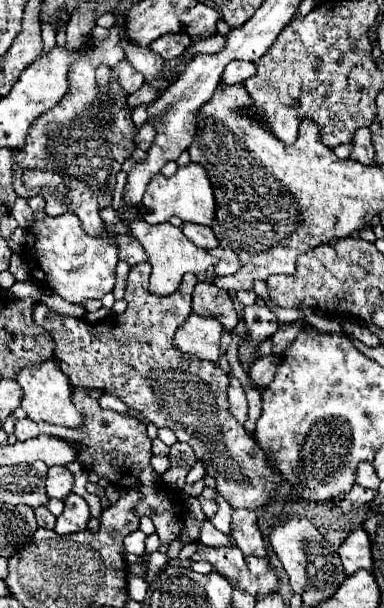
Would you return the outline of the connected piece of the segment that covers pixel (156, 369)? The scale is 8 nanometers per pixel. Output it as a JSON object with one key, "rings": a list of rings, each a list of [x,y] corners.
{"rings":[[[138,263],[130,269],[124,297],[128,309],[122,315],[110,313],[90,323],[50,311],[38,301],[32,311],[32,321],[56,339],[54,359],[72,387],[102,389],[104,393],[116,395],[128,407],[144,413],[158,429],[172,429],[178,441],[188,443],[198,461],[204,461],[208,475],[216,479],[218,491],[232,507],[258,509],[272,499],[280,475],[266,467],[264,451],[232,417],[226,395],[230,377],[218,363],[184,355],[172,347],[176,329],[192,311],[190,303],[196,277],[192,273],[184,275],[172,295],[158,297],[148,291],[150,269],[148,263]]]}

